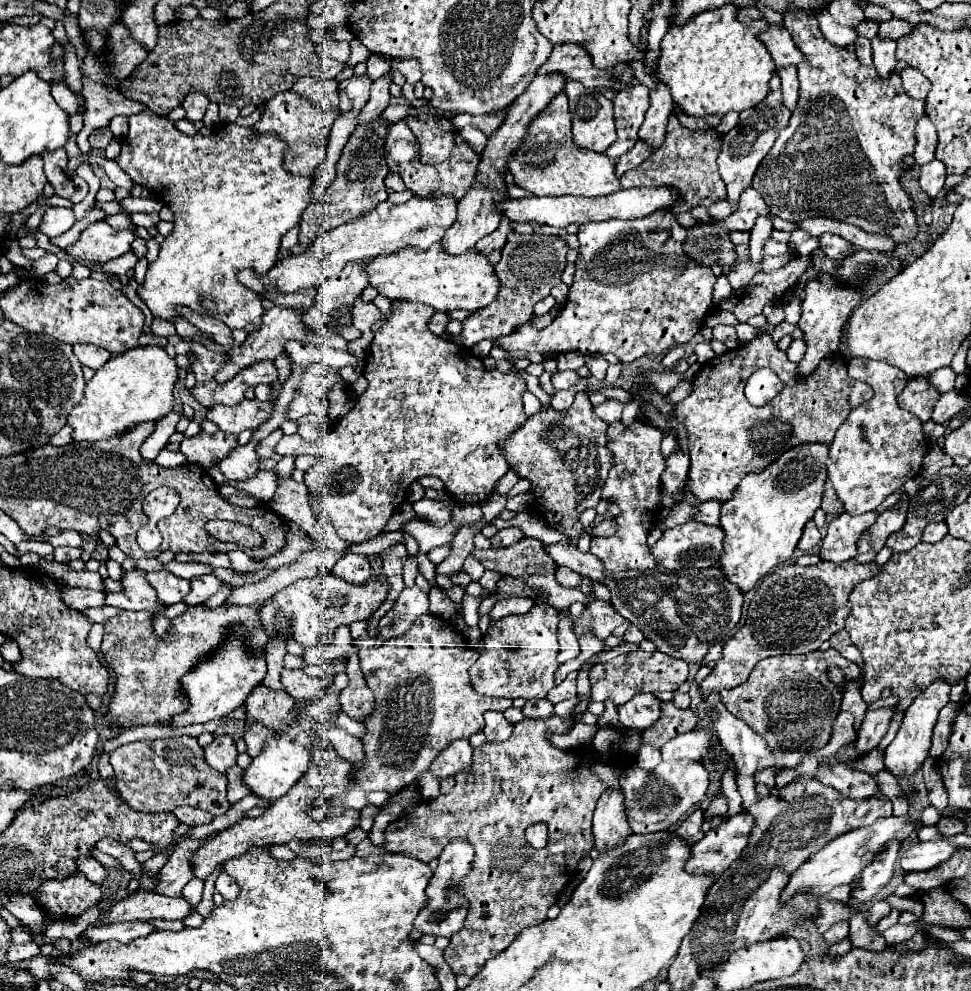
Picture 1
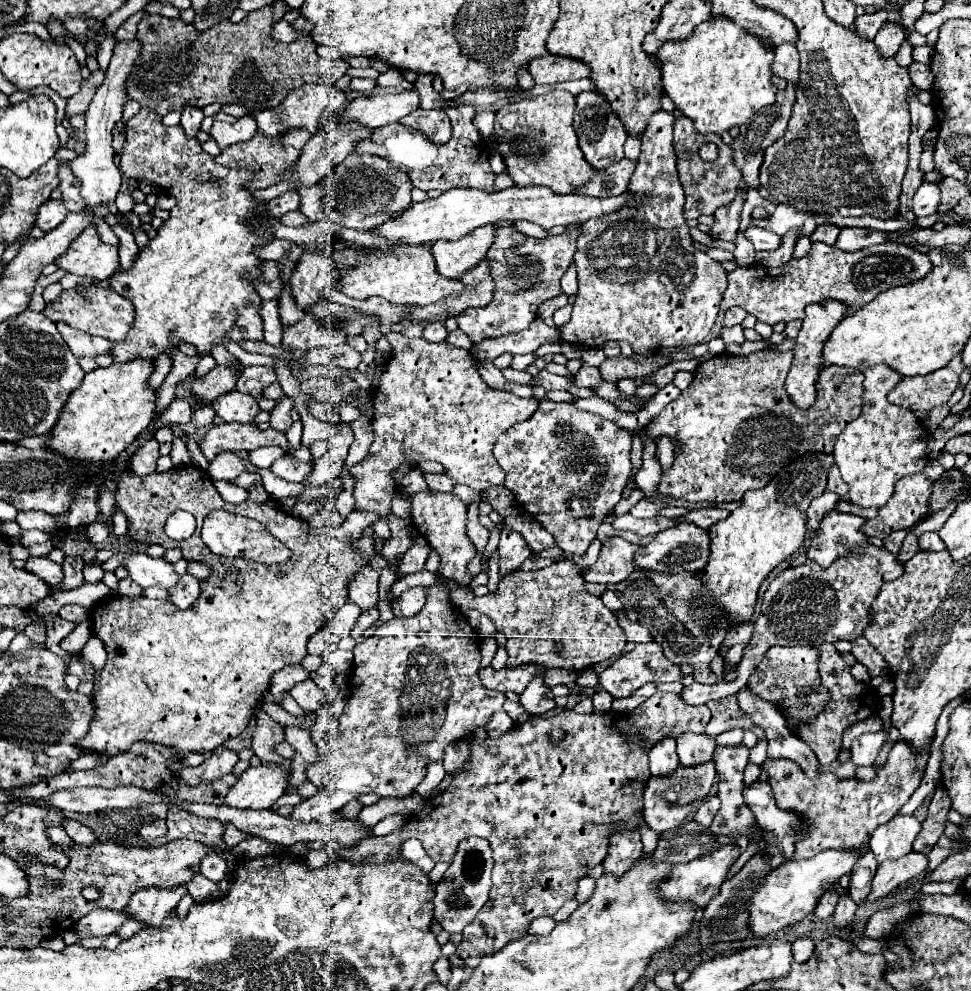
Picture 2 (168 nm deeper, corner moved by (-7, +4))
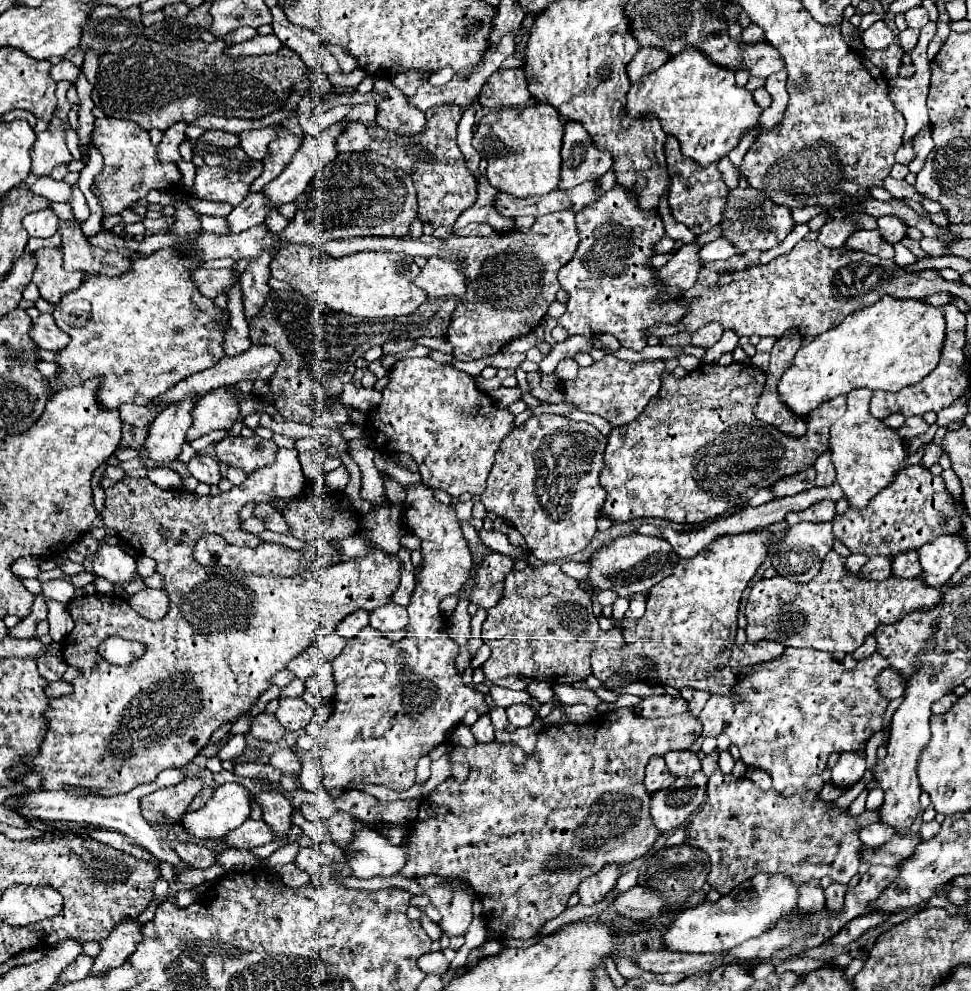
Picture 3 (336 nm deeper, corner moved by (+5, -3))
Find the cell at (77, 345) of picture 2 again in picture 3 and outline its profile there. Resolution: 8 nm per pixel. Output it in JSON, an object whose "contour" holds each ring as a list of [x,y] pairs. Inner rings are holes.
{"contour":[[[41,313],[37,319],[33,319],[31,339],[37,343],[37,347],[49,349],[49,351],[59,351],[69,343],[69,335],[65,335],[55,325],[55,321],[49,313]]]}

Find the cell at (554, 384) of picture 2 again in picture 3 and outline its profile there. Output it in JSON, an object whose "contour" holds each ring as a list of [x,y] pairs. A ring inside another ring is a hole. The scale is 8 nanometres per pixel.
{"contour":[[[499,387],[497,391],[491,393],[491,399],[493,399],[495,407],[503,407],[503,409],[509,407],[511,403],[515,403],[519,397],[521,397],[521,389],[519,389],[519,387],[513,387],[513,389],[509,389],[509,387]]]}

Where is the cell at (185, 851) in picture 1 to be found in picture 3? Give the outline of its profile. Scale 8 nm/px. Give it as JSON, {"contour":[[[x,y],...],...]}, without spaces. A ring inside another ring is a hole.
{"contour":[[[125,919],[123,923],[117,923],[111,935],[99,943],[101,953],[95,957],[89,975],[103,975],[107,969],[121,967],[121,963],[125,963],[125,959],[129,959],[129,955],[135,951],[139,941],[141,925],[135,919]]]}

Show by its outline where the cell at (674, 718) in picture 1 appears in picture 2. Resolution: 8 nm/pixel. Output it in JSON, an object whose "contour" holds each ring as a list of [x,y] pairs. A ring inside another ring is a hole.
{"contour":[[[655,692],[647,702],[643,702],[635,712],[629,712],[625,716],[613,712],[613,716],[609,714],[577,714],[577,712],[571,712],[571,710],[565,710],[563,714],[557,714],[557,716],[551,716],[551,718],[545,718],[545,716],[531,716],[529,720],[521,722],[521,724],[515,724],[505,736],[497,738],[497,740],[487,740],[483,744],[471,744],[471,760],[459,770],[455,772],[455,780],[453,784],[441,792],[439,796],[435,798],[429,798],[423,806],[423,810],[419,814],[423,814],[425,818],[425,824],[423,824],[423,834],[421,834],[421,842],[423,842],[423,848],[425,852],[431,856],[433,862],[449,862],[457,850],[457,844],[467,838],[467,836],[479,836],[479,838],[485,838],[489,840],[491,848],[493,848],[493,860],[495,868],[493,868],[493,886],[490,890],[489,899],[487,904],[483,906],[483,910],[477,914],[477,922],[471,922],[465,930],[463,930],[463,940],[461,944],[457,946],[457,956],[463,958],[463,962],[469,966],[469,968],[477,968],[479,960],[483,956],[493,956],[497,954],[509,940],[517,940],[521,936],[527,934],[529,930],[529,924],[533,918],[537,916],[553,916],[567,900],[571,900],[575,896],[575,890],[577,890],[577,882],[581,880],[581,876],[585,876],[595,864],[603,862],[605,854],[607,854],[607,846],[609,846],[609,834],[613,830],[621,830],[621,828],[637,828],[639,826],[639,820],[641,820],[641,808],[643,808],[643,800],[641,800],[641,794],[643,794],[643,782],[649,778],[649,748],[653,748],[657,744],[657,740],[663,740],[663,738],[677,738],[685,732],[705,732],[705,726],[711,718],[711,712],[707,706],[699,704],[699,706],[691,706],[691,704],[685,704],[685,700],[681,700],[681,696],[677,694],[671,694],[671,692]],[[551,728],[563,728],[565,730],[565,738],[563,742],[559,744],[551,744],[549,742],[549,730]]]}

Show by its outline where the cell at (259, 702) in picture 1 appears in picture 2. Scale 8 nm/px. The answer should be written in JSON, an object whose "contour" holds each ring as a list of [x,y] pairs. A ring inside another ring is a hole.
{"contour":[[[257,708],[255,710],[255,732],[253,732],[253,752],[261,758],[261,762],[277,762],[277,764],[285,764],[285,768],[291,766],[291,762],[287,762],[285,758],[277,756],[273,752],[273,746],[285,740],[285,726],[281,722],[275,722],[265,710]]]}

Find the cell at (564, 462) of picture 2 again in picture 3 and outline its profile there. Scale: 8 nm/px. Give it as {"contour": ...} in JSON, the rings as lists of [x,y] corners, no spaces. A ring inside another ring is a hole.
{"contour":[[[533,415],[503,439],[495,455],[495,465],[487,477],[487,489],[481,495],[481,501],[489,513],[505,519],[525,537],[529,551],[533,543],[533,553],[539,561],[551,563],[557,561],[557,557],[575,555],[591,543],[599,509],[605,503],[605,491],[599,485],[599,473],[605,467],[605,445],[605,435],[601,435],[589,423],[577,423],[561,415]]]}

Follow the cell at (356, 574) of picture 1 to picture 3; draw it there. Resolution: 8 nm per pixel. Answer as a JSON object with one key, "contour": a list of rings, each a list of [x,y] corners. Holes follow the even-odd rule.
{"contour":[[[355,611],[355,613],[351,613],[351,615],[347,615],[341,623],[339,623],[339,627],[337,627],[337,633],[341,635],[341,637],[345,637],[345,639],[351,639],[351,637],[355,637],[363,627],[367,627],[369,625],[369,613],[367,611]]]}

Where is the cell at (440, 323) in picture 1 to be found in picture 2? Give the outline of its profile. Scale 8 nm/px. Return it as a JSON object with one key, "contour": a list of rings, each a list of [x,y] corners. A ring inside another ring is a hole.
{"contour":[[[437,320],[437,322],[429,322],[427,326],[425,326],[425,332],[423,332],[423,338],[427,338],[429,342],[441,342],[441,340],[445,340],[447,338],[447,328],[445,328],[445,324],[441,322],[441,320]]]}

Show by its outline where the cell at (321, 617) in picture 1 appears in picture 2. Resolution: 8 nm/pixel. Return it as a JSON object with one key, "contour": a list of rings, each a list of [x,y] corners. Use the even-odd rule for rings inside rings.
{"contour":[[[345,600],[345,604],[339,608],[339,612],[325,622],[307,642],[307,652],[309,654],[323,654],[325,650],[335,650],[339,640],[349,636],[353,624],[357,622],[361,614],[361,608],[357,604]]]}

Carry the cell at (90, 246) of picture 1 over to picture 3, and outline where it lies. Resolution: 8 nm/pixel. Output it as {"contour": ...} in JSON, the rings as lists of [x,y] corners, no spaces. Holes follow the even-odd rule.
{"contour":[[[37,249],[33,255],[37,259],[33,283],[47,303],[55,305],[65,293],[75,291],[83,283],[85,273],[67,273],[61,267],[61,249]]]}

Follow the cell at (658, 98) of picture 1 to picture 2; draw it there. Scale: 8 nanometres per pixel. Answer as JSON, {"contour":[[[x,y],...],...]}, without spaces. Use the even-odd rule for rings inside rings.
{"contour":[[[657,110],[651,116],[645,132],[641,156],[637,168],[629,182],[629,192],[635,196],[635,202],[629,208],[621,208],[601,220],[587,220],[581,224],[581,234],[577,238],[575,266],[579,280],[579,294],[575,298],[571,320],[565,326],[549,328],[541,318],[535,318],[527,330],[517,334],[499,336],[483,340],[481,344],[471,346],[471,354],[481,362],[493,362],[499,354],[529,354],[535,352],[545,342],[567,342],[585,348],[603,348],[607,342],[629,342],[635,354],[649,354],[661,348],[677,348],[683,352],[693,352],[697,344],[707,340],[717,314],[719,302],[727,288],[727,272],[721,262],[713,260],[705,250],[697,248],[689,236],[689,224],[683,218],[685,194],[677,178],[675,150],[673,150],[673,124],[675,116]]]}

